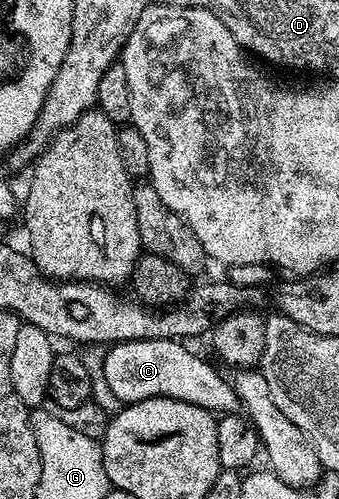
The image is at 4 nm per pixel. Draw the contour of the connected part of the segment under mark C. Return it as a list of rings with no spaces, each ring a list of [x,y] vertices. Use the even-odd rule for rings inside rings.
[[[176,339],[117,341],[103,354],[102,380],[110,387],[113,398],[120,403],[169,397],[194,403],[213,415],[240,413],[240,400],[231,380],[224,379],[208,362],[191,353],[184,345],[187,344]]]

